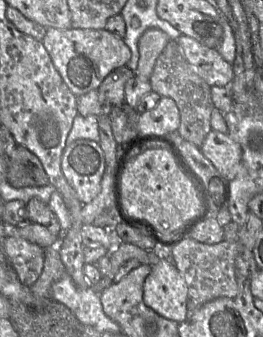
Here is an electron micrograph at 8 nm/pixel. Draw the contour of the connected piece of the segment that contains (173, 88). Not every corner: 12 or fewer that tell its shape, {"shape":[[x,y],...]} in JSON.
{"shape":[[177,40],[155,63],[153,92],[175,101],[179,135],[200,148],[212,130],[211,86]]}

